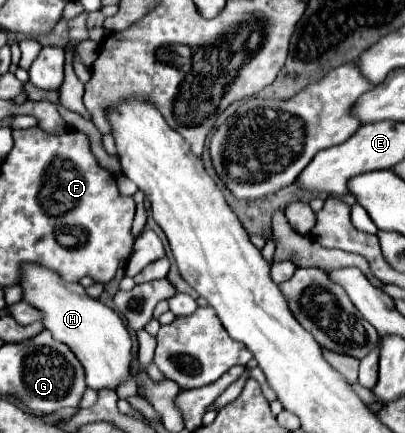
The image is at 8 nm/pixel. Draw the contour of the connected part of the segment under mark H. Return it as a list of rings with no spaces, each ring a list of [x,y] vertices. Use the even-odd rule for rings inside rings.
[[[22,263],[22,301],[42,313],[44,327],[54,339],[66,343],[78,357],[86,371],[86,383],[92,389],[116,389],[120,381],[130,377],[132,339],[120,315],[98,299],[86,295],[80,283],[64,283],[56,271],[42,267],[40,263]]]

